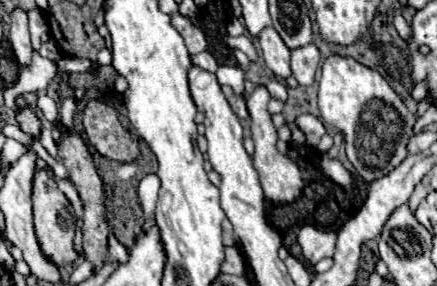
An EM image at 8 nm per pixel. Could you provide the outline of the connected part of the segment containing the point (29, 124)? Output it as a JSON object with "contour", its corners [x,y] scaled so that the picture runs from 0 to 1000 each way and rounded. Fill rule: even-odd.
{"contour":[[[39,343],[39,364],[43,364],[43,378],[48,378],[48,392],[39,392],[39,427],[43,427],[43,441],[48,441],[57,462],[66,462],[66,469],[89,476],[94,420],[89,420],[89,406],[80,399],[80,385],[76,385],[53,343]]]}

